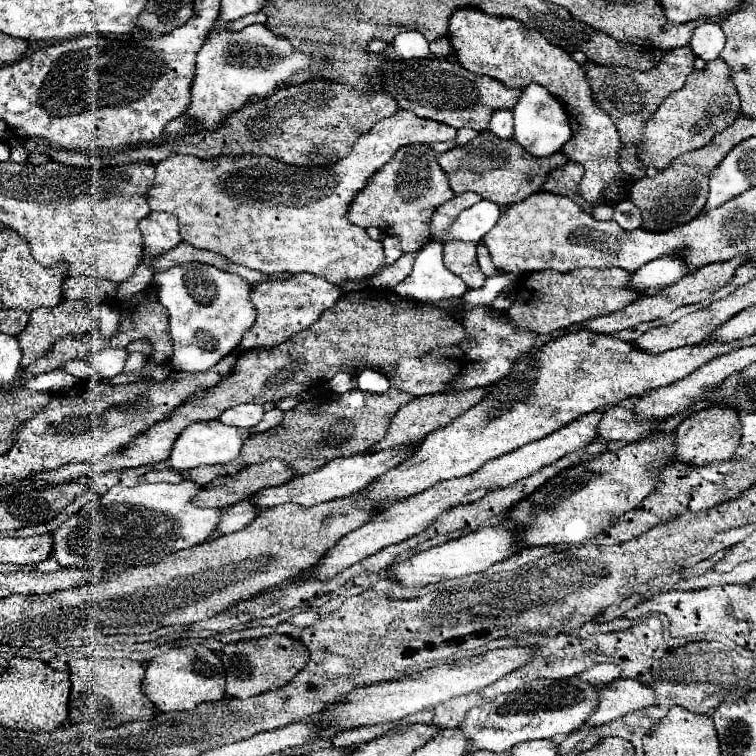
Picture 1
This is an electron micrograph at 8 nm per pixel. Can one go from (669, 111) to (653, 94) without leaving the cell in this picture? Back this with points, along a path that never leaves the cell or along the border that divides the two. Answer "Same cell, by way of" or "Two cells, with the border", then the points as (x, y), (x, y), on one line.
Two cells, with the border (640, 157), (640, 146), (645, 136), (645, 123), (653, 117), (659, 110), (661, 103), (671, 93), (683, 88), (689, 75), (696, 70)

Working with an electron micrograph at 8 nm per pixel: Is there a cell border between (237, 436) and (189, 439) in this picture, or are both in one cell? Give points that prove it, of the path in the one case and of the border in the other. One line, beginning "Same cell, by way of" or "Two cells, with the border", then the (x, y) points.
Same cell, by way of (212, 434)

